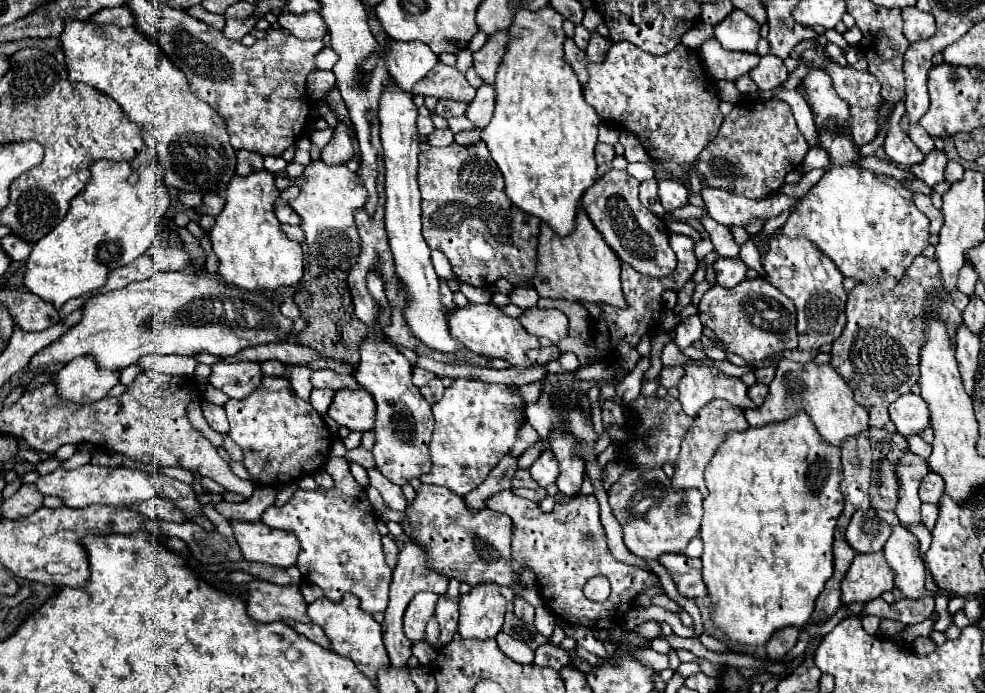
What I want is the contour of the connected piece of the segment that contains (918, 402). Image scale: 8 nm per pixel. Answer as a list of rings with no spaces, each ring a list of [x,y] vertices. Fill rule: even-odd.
[[[914,393],[902,395],[890,405],[890,419],[894,421],[900,435],[904,437],[918,435],[930,425],[928,405],[920,395]]]

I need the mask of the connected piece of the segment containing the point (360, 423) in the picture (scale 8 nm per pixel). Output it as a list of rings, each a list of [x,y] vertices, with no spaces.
[[[366,389],[336,391],[334,401],[328,409],[328,415],[338,425],[344,425],[350,431],[362,431],[362,433],[374,427],[374,413],[376,413],[376,405],[372,395]]]

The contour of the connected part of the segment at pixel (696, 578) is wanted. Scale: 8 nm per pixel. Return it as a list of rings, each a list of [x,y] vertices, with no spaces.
[[[668,553],[668,555],[660,557],[660,563],[672,575],[680,595],[696,599],[696,597],[704,597],[708,593],[708,589],[702,581],[702,561],[700,559],[690,559],[682,553]]]

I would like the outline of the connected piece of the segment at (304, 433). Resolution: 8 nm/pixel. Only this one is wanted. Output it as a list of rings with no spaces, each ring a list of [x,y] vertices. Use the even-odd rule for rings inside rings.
[[[262,375],[260,387],[256,387],[248,399],[230,399],[224,411],[230,421],[230,437],[244,451],[244,465],[260,485],[280,489],[306,473],[312,475],[322,469],[330,455],[332,435],[322,415],[308,401],[298,397],[284,377]]]

